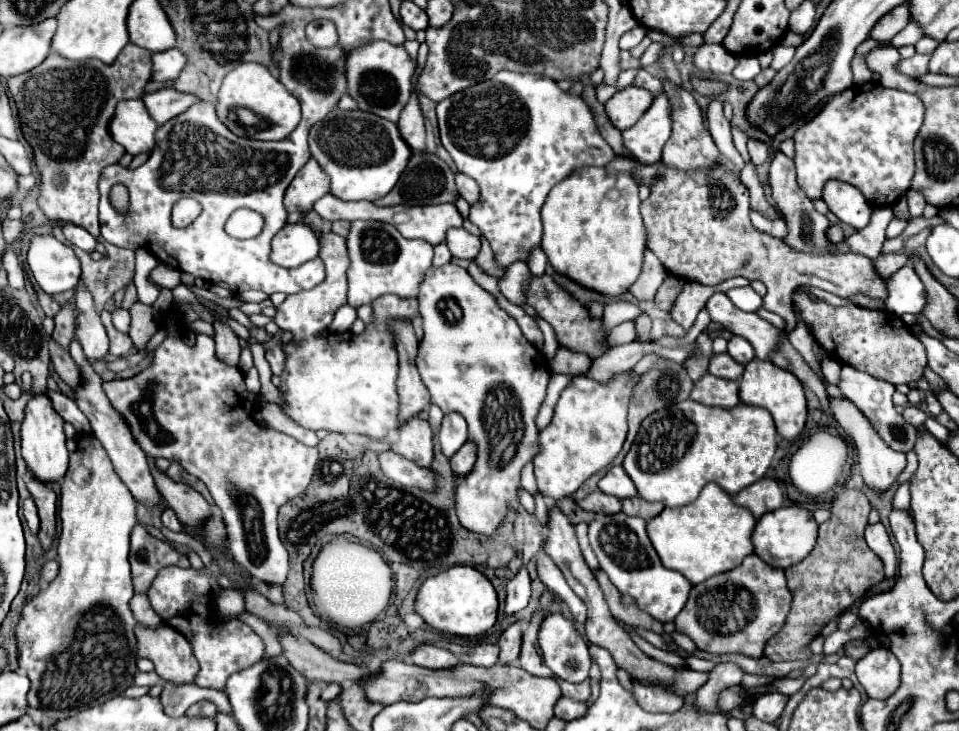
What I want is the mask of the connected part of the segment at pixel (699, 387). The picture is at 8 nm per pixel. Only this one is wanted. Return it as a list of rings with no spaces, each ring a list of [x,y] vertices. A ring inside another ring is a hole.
[[[705,374],[699,382],[695,382],[691,400],[701,402],[705,406],[719,406],[719,408],[733,408],[739,404],[739,386],[735,380],[715,378]]]

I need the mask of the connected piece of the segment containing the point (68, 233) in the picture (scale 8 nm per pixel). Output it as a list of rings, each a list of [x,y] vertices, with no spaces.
[[[65,224],[65,226],[63,226],[63,234],[65,234],[65,238],[67,238],[73,246],[77,246],[77,248],[81,248],[81,250],[85,250],[85,252],[93,252],[95,246],[97,246],[97,240],[95,240],[87,230],[83,230],[81,226]]]

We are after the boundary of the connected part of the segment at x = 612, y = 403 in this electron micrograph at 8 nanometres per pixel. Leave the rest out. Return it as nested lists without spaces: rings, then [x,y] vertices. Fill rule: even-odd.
[[[621,372],[615,374],[609,382],[597,382],[589,376],[575,376],[571,378],[569,386],[561,392],[561,398],[555,406],[553,420],[547,428],[539,432],[539,454],[533,458],[535,464],[535,478],[537,486],[543,492],[543,496],[549,496],[553,500],[559,500],[563,496],[571,496],[591,474],[603,470],[613,462],[613,458],[621,452],[623,442],[628,432],[627,413],[631,394],[635,392],[637,384],[641,382],[641,374]]]

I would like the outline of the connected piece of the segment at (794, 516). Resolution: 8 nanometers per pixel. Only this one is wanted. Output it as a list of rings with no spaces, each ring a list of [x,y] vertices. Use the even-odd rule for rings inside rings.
[[[799,506],[779,508],[779,510],[763,514],[757,520],[755,530],[751,534],[755,554],[769,566],[783,568],[783,570],[799,564],[809,554],[809,550],[815,546],[815,538],[817,538],[817,524],[815,524],[811,512],[805,508],[799,508]]]

